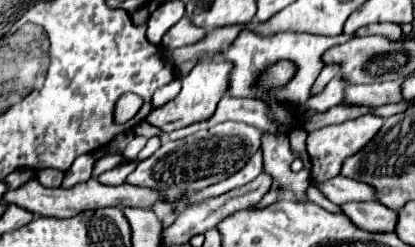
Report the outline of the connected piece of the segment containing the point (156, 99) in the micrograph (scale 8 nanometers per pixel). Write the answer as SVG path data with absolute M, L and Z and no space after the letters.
M174 80L174 84L168 84L166 88L156 90L152 96L152 102L150 102L152 108L160 108L160 104L168 104L170 100L174 100L178 96L178 92L180 92L180 82L176 82L176 80Z

